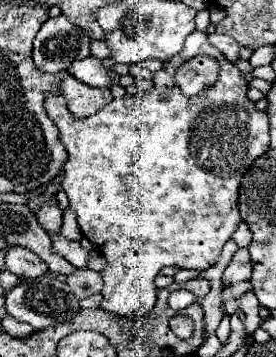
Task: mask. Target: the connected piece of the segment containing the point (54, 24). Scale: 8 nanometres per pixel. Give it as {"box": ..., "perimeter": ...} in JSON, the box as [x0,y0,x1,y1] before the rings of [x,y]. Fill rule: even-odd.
{"box":[34,16,90,74],"perimeter":[[[58,16],[42,24],[34,38],[34,64],[40,72],[56,74],[66,70],[74,60],[90,56],[90,38],[68,18]]]}

